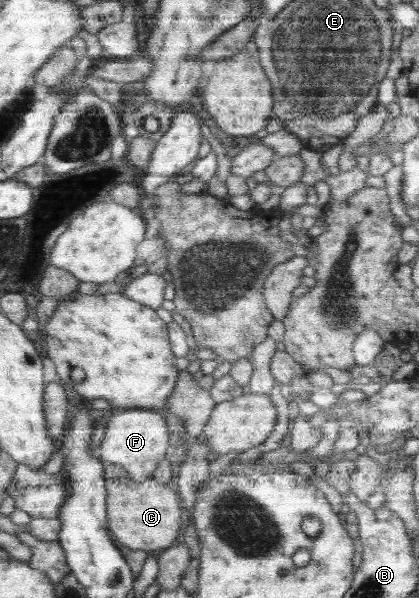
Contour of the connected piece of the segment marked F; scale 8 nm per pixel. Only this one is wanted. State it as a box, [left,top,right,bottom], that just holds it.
[98,408,169,483]

